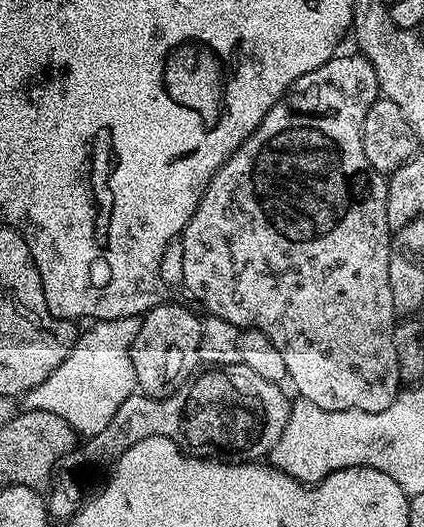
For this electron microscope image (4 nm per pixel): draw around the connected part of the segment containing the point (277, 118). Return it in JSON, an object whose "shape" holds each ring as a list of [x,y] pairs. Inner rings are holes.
{"shape":[[[338,54],[319,65],[319,69],[303,73],[303,77],[293,82],[288,92],[269,110],[267,117],[263,117],[255,133],[251,133],[251,137],[243,141],[241,148],[217,170],[191,221],[187,221],[185,230],[179,236],[183,245],[181,283],[206,307],[204,310],[208,314],[223,317],[223,321],[231,321],[231,325],[242,329],[259,329],[259,333],[272,341],[287,364],[288,382],[293,382],[300,398],[311,401],[311,405],[319,405],[319,409],[324,411],[379,413],[397,399],[397,392],[402,390],[403,382],[393,340],[395,312],[389,276],[391,232],[387,225],[387,179],[373,168],[371,161],[367,161],[367,153],[363,153],[363,121],[367,117],[367,109],[371,109],[371,105],[379,97],[379,88],[373,66],[364,55],[352,54]]]}

